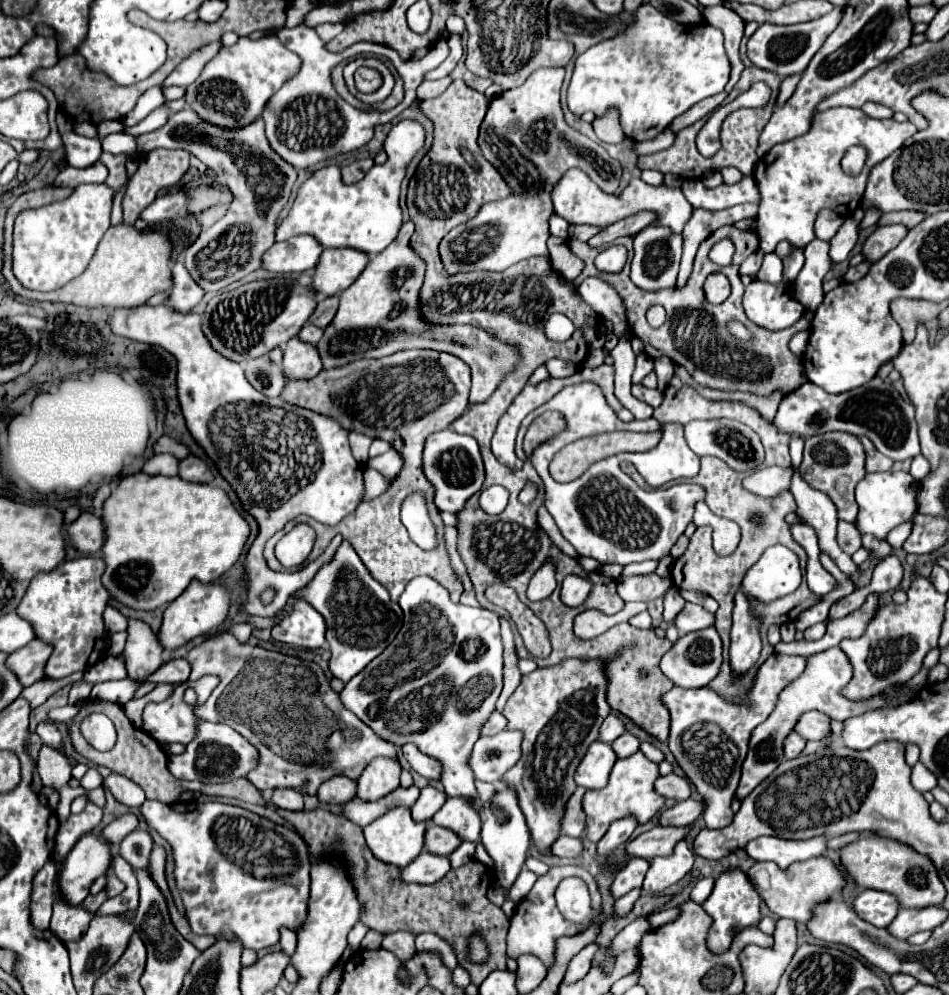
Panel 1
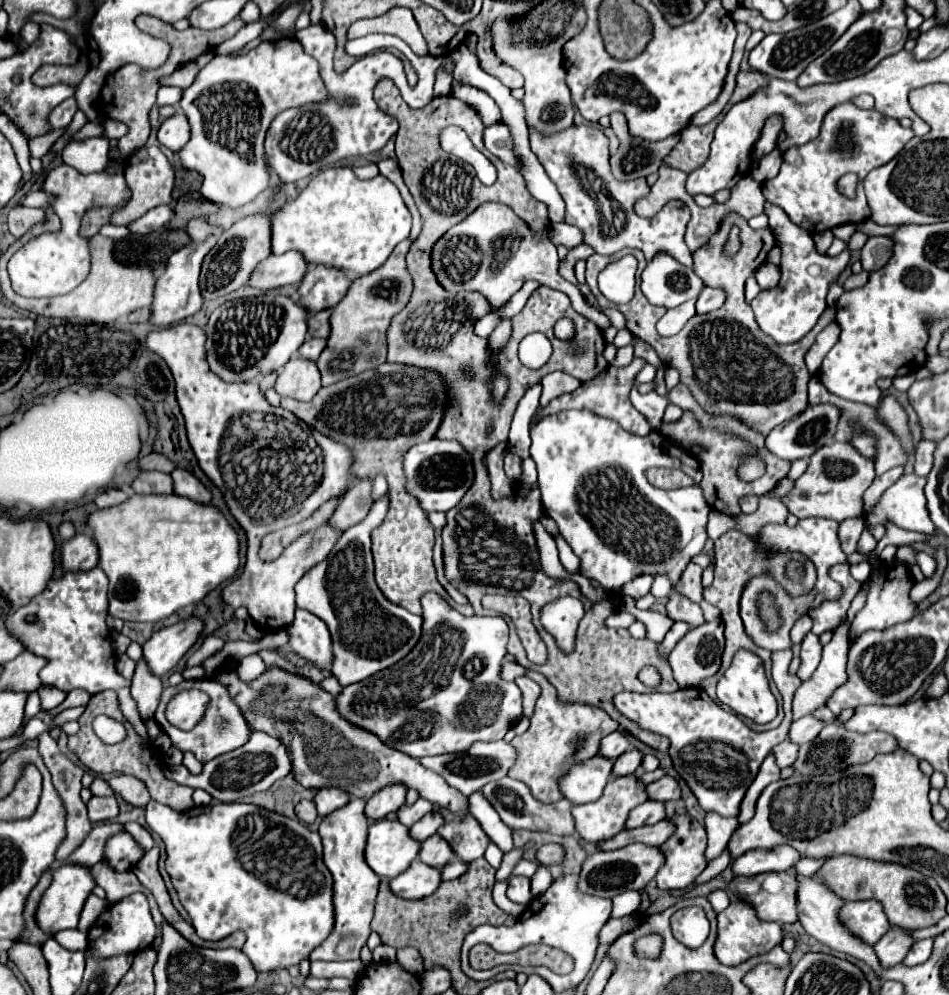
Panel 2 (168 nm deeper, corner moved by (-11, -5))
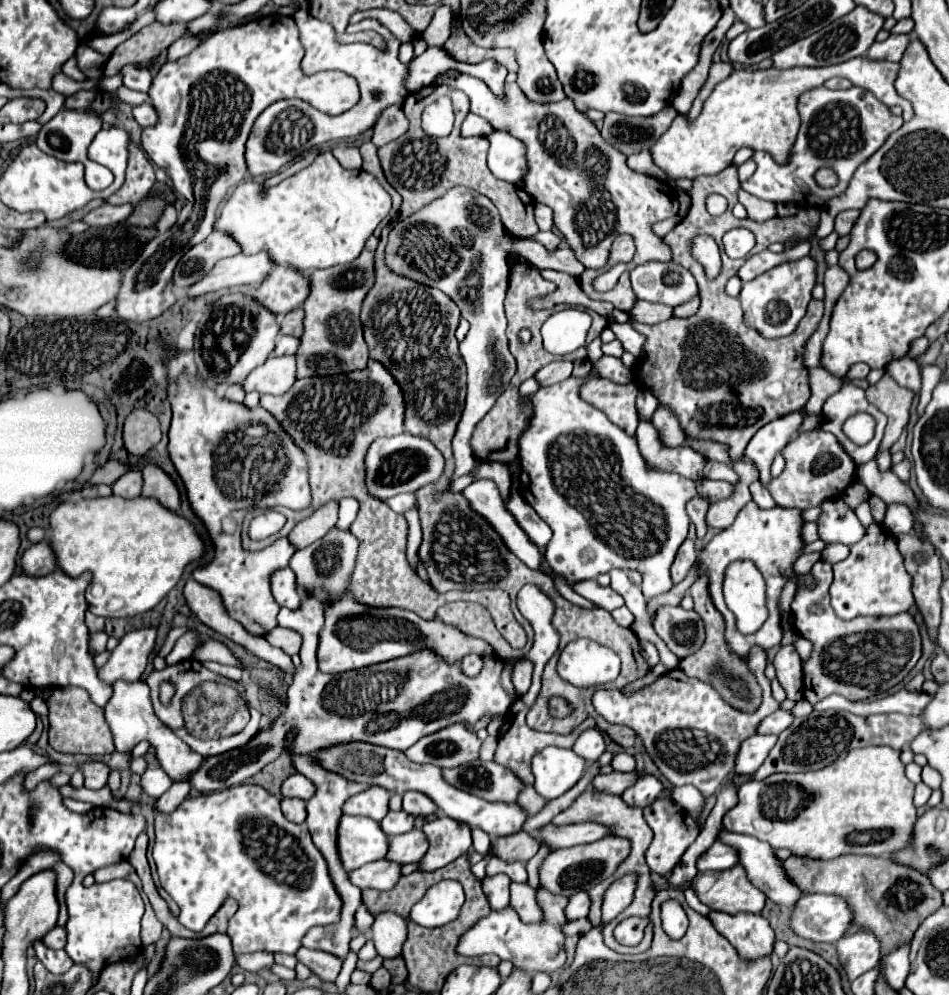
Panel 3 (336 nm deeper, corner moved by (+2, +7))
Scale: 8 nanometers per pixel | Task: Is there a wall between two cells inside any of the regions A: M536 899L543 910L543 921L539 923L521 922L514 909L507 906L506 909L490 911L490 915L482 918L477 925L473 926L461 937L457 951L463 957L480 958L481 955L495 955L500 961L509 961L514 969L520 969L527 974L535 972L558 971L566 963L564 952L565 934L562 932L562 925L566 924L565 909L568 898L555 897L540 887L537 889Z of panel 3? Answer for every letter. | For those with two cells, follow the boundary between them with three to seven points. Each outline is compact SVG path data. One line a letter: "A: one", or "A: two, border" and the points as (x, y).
A: one

